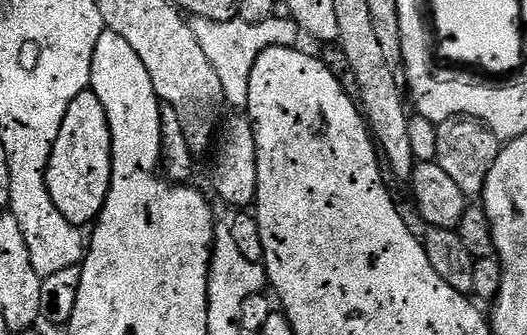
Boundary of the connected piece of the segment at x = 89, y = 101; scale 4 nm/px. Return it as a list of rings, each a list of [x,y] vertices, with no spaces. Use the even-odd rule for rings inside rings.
[[[92,91],[81,92],[68,106],[60,134],[54,143],[46,167],[46,185],[52,202],[68,222],[90,226],[97,221],[110,189],[112,158],[110,157],[110,127],[100,98]]]

